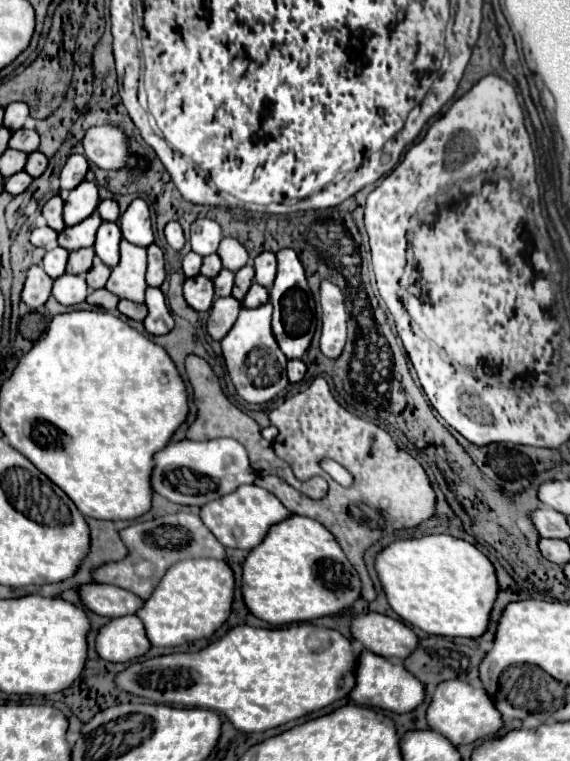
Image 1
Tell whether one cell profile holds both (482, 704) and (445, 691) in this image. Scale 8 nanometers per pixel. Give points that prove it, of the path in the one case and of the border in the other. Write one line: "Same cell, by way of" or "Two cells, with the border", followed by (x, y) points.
Same cell, by way of (482, 703), (461, 693)

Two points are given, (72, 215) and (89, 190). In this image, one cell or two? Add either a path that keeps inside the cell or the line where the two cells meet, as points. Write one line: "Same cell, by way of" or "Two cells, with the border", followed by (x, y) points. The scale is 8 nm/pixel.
Same cell, by way of (81, 211)

